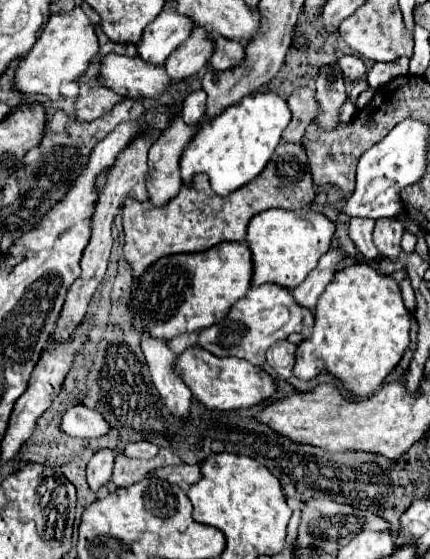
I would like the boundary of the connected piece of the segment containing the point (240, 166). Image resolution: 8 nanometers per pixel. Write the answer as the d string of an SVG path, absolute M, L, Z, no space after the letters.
M205 91L189 93L182 103L181 117L187 125L195 125L197 133L181 153L181 181L185 187L191 187L193 175L207 173L211 187L217 195L225 197L251 179L255 179L271 159L275 147L281 141L283 129L291 121L291 111L287 103L275 93L253 93L241 103L227 107L213 119L205 117Z

